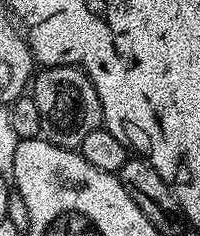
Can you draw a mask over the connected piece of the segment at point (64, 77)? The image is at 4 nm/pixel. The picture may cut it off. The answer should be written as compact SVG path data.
M46 67L35 72L30 94L42 117L41 136L59 147L78 149L86 136L104 122L102 105L94 85L79 67Z

